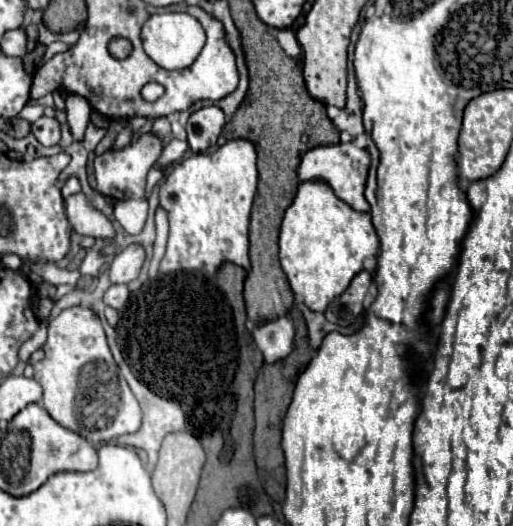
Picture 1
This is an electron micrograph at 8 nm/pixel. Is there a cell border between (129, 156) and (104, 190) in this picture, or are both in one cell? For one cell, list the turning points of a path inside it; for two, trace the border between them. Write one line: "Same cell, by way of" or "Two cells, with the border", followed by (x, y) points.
Same cell, by way of (137, 168), (129, 174), (105, 181)

